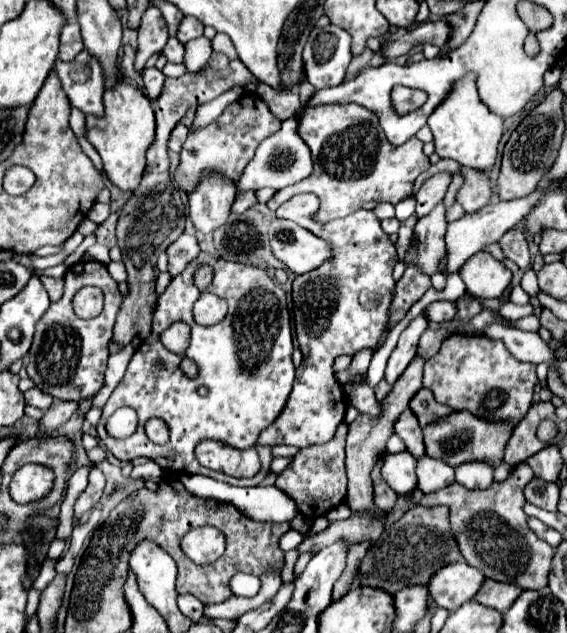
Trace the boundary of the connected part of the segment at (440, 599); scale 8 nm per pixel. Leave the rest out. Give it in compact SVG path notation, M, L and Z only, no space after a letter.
M453 562L447 564L443 568L439 568L427 588L429 588L429 596L435 600L435 604L439 608L445 610L457 610L463 602L471 600L475 596L475 592L481 588L481 582L485 580L485 576L471 568L465 562Z

